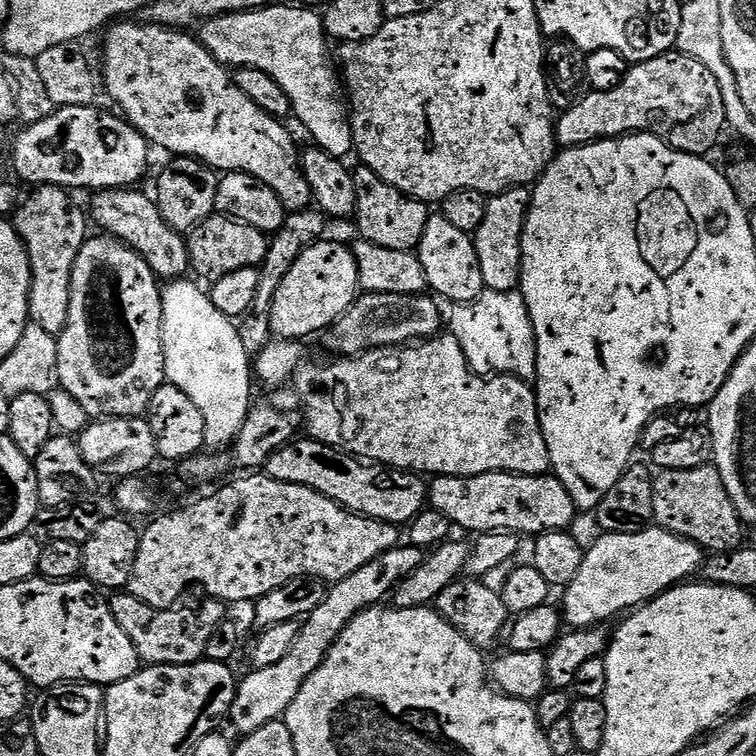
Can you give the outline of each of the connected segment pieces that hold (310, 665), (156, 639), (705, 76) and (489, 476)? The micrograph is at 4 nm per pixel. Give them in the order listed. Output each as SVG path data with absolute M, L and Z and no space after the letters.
M397 546L378 554L374 562L366 562L362 570L354 570L346 578L335 581L325 591L322 602L314 611L303 617L294 642L286 650L286 658L266 666L249 671L249 676L239 681L236 697L232 703L230 721L240 734L247 734L266 726L271 720L278 720L288 711L294 702L298 690L318 670L324 661L324 655L332 649L332 643L346 630L346 626L360 612L375 608L381 603L384 595L391 593L396 585L424 561L425 553L411 546Z
M116 594L111 597L112 613L122 630L126 630L126 638L134 642L134 650L145 665L153 664L194 664L205 659L206 642L210 642L210 634L214 634L214 626L218 626L226 618L225 601L215 598L205 599L201 608L155 608L142 602L131 594Z
M679 50L667 52L658 58L650 58L641 64L632 64L622 82L614 86L614 90L589 91L587 95L577 104L570 105L561 116L559 113L555 121L556 138L564 148L581 148L593 140L614 140L618 136L647 134L660 137L665 144L677 148L680 152L707 157L708 151L719 142L720 135L726 132L728 119L718 78L714 78L714 74L710 74L710 70L702 66L702 62Z
M487 472L477 476L437 476L426 488L426 496L435 511L443 512L457 529L465 528L471 534L485 532L511 532L513 534L539 534L541 532L562 532L571 529L572 519L578 516L578 509L572 503L566 486L555 475L515 476L513 472Z

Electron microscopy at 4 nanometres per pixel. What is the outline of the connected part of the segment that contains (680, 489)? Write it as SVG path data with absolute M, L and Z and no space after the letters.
M711 463L694 470L657 471L652 481L652 519L675 536L692 540L709 553L729 552L745 543L745 525L722 482L722 474Z

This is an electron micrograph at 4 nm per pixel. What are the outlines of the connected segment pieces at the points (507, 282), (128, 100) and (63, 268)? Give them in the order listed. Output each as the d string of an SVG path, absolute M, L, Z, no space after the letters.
M524 186L510 187L488 201L486 218L482 218L482 226L478 226L474 239L484 287L489 292L511 292L520 283L524 219L528 217L531 203L532 193Z
M116 22L111 25L107 29L108 37L104 40L104 78L102 74L102 84L104 87L104 84L106 87L108 87L108 96L110 99L113 100L114 103L117 104L119 111L122 113L125 120L128 121L128 123L133 124L133 126L136 127L136 129L142 133L143 136L145 136L149 142L149 145L155 146L156 144L160 148L165 148L166 151L172 152L168 153L171 154L173 157L178 156L191 156L194 160L200 160L204 164L210 165L211 168L216 169L217 173L220 174L227 174L230 172L245 172L246 174L250 174L254 178L258 178L262 182L266 182L266 186L270 186L270 190L274 190L274 194L278 194L278 198L281 200L281 202L284 203L285 209L287 209L288 212L303 212L305 209L309 207L313 203L312 198L312 187L308 185L306 182L306 178L304 177L304 169L302 167L302 160L301 157L298 155L298 148L296 152L296 144L294 141L292 141L292 136L290 133L287 132L286 129L283 128L281 121L277 119L275 116L271 116L269 112L266 110L262 110L257 104L254 102L250 102L250 98L246 98L246 94L242 94L242 90L238 90L238 86L233 82L229 69L225 67L225 65L219 64L216 59L214 59L211 54L204 48L203 44L200 43L199 39L195 35L189 34L187 31L184 30L173 30L171 28L161 28L159 24L153 24L151 22L143 22L144 24L128 24L132 22Z
M41 184L33 187L29 192L32 193L29 196L27 193L23 197L20 207L14 213L14 227L20 236L20 240L24 243L32 271L32 285L28 295L28 319L31 323L46 330L46 333L59 337L68 324L72 271L74 270L74 262L78 258L78 250L82 250L85 240L89 239L88 224L90 228L90 220L85 209L83 212L72 201L73 193L69 189L59 188L56 184Z

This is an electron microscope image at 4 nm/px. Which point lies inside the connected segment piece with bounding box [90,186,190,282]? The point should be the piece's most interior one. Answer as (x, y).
(132, 217)

